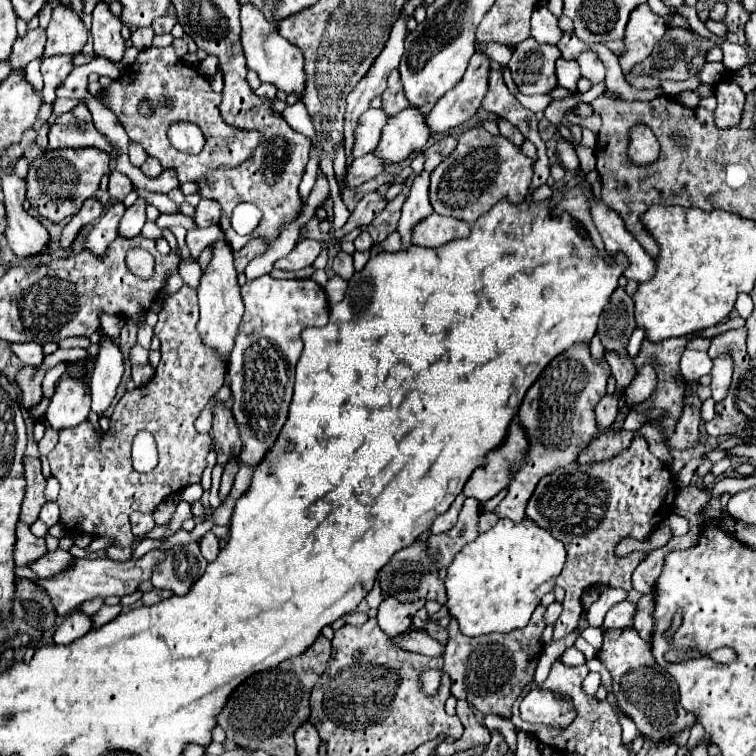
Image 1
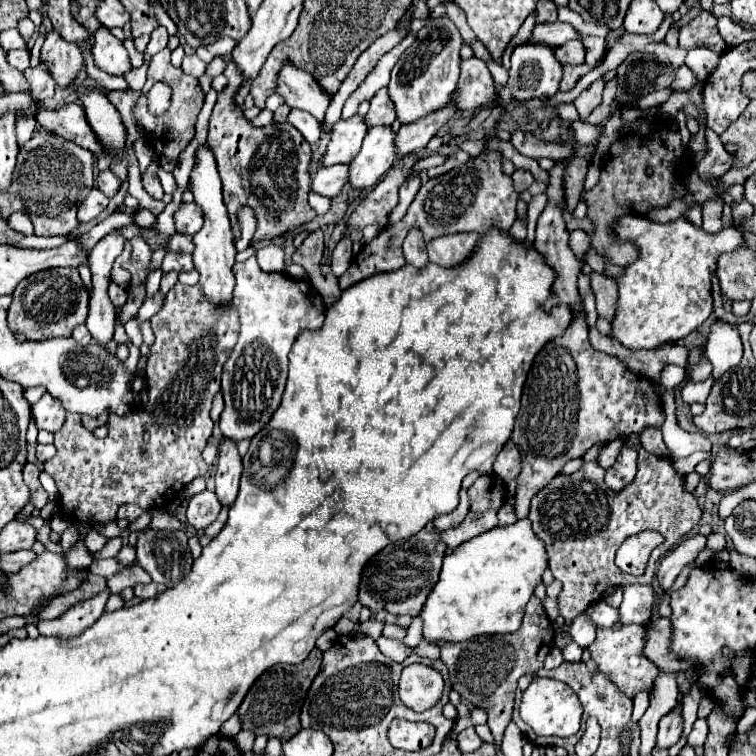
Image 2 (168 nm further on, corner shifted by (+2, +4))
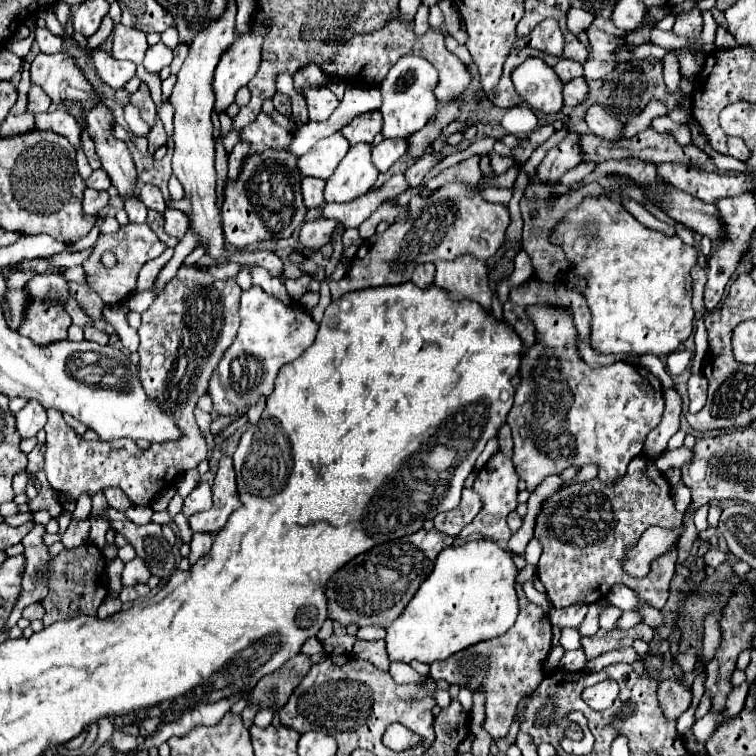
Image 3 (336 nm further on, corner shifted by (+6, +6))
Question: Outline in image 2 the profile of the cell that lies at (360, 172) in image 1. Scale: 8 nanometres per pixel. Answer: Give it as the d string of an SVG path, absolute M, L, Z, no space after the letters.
M332 165L330 169L318 169L312 177L312 191L322 197L336 197L346 185L348 165Z

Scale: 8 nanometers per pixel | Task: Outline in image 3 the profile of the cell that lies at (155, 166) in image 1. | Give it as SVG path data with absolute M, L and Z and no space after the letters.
M146 183L146 185L140 189L140 199L142 199L142 203L144 203L148 209L156 209L156 211L160 211L160 213L164 213L164 209L166 209L166 201L164 201L160 189L158 189L156 185L152 185L152 183Z

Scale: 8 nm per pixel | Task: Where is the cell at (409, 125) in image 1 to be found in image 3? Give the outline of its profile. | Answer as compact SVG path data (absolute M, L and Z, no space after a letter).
M358 143L350 147L348 155L336 167L334 175L326 181L326 203L352 201L374 187L378 169L370 159L370 151L372 143Z

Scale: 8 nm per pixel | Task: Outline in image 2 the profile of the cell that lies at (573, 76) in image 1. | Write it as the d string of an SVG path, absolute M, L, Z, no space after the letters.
M566 65L564 67L564 77L560 81L560 91L570 91L578 83L582 75L586 75L593 67L590 65Z

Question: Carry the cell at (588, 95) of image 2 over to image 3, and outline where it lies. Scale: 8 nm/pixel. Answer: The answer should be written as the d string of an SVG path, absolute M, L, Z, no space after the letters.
M590 105L584 121L594 135L610 139L610 141L616 139L620 135L620 129L622 129L622 123L618 119L614 119L612 115L608 115L602 105Z

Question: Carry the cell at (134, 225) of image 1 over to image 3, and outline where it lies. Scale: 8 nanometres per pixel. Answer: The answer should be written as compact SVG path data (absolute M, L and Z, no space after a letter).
M72 267L72 269L66 269L64 277L66 277L68 281L76 281L76 283L80 283L80 285L88 285L88 279L86 279L86 271L84 271L84 267Z

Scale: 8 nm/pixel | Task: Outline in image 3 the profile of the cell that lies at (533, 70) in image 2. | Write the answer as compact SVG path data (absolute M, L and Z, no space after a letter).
M528 57L512 71L516 93L532 109L542 113L558 113L562 109L562 81L554 69L538 57Z

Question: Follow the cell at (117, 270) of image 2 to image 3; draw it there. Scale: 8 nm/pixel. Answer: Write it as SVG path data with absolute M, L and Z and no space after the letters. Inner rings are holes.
M128 223L118 233L100 235L98 241L96 241L96 245L94 245L92 255L84 261L82 267L86 269L86 273L90 277L88 281L90 281L92 289L102 297L102 301L106 305L116 305L116 303L122 303L134 291L136 279L138 279L138 274L144 263L158 257L158 255L162 255L164 249L166 249L166 245L156 237L156 233L152 231L147 223ZM106 251L114 253L114 257L116 257L116 265L114 267L106 267L100 261L100 257Z

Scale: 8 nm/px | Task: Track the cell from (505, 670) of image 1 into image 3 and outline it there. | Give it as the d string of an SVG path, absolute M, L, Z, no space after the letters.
M518 589L520 613L514 627L510 627L504 635L476 643L474 647L466 647L466 651L458 651L458 655L450 655L450 659L438 661L430 665L430 675L434 679L446 679L450 685L466 687L472 693L482 693L486 701L486 721L484 729L492 739L506 737L518 701L524 691L536 689L536 685L544 679L544 661L550 653L552 641L552 625L548 615L534 603L530 603L522 589Z

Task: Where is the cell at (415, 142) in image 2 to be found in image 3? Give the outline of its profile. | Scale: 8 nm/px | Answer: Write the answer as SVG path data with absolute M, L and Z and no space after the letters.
M384 139L372 149L372 161L378 171L386 171L394 161L406 153L408 139Z

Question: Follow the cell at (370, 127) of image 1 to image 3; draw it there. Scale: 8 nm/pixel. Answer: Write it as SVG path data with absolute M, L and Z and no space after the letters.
M336 131L330 137L318 141L308 153L304 153L298 159L298 169L304 177L320 177L328 179L338 163L346 157L346 151L350 149L350 143L342 139L342 133Z

